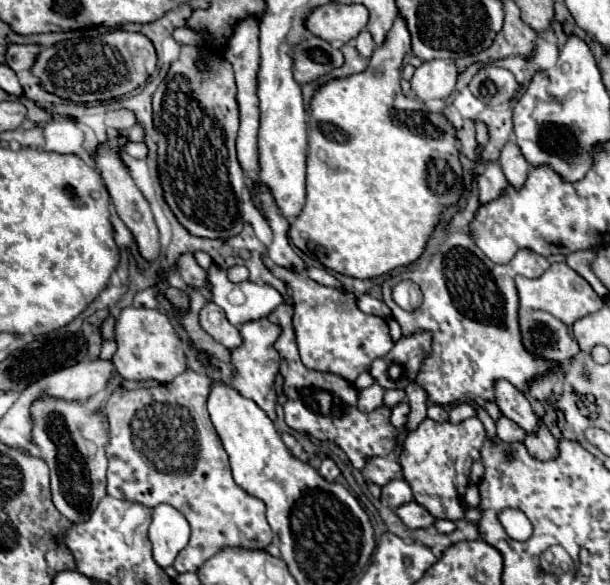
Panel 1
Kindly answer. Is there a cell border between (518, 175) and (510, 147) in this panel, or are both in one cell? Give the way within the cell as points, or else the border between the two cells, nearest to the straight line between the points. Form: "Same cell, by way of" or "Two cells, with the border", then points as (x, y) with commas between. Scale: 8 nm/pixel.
Same cell, by way of (507, 164)

